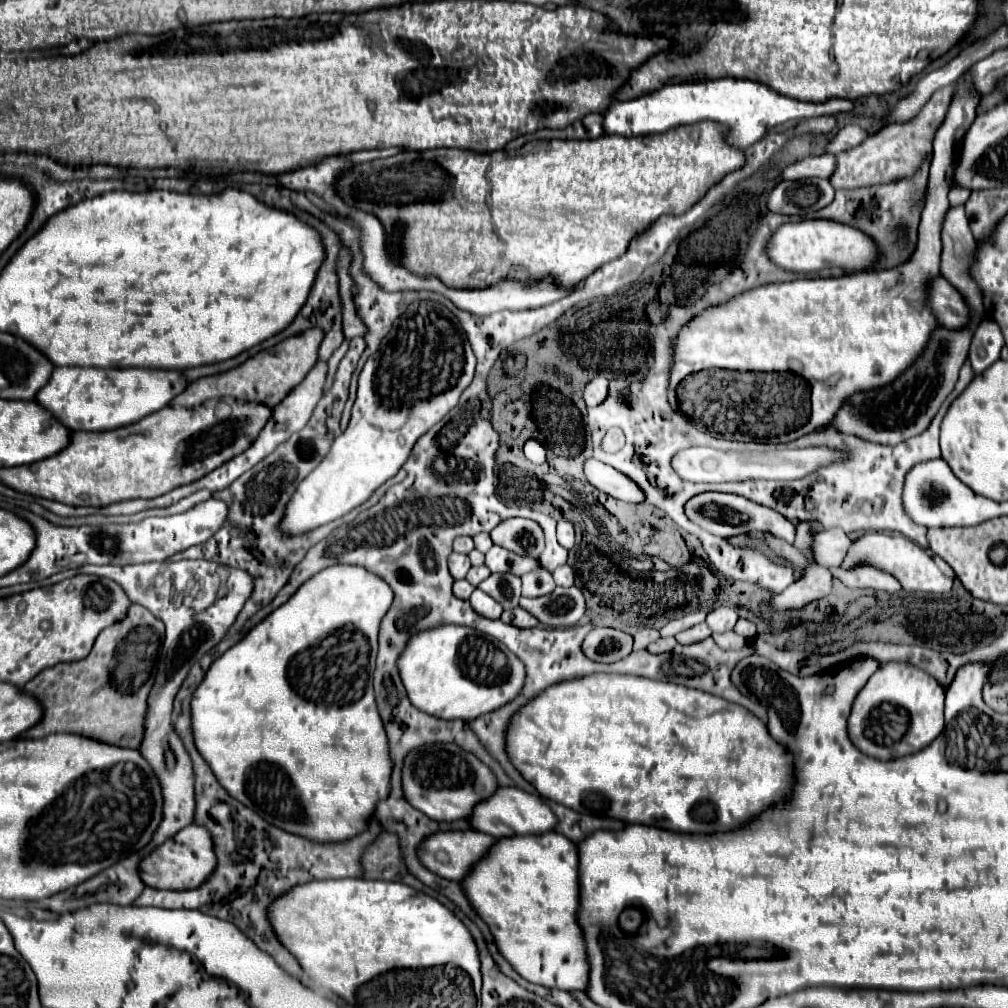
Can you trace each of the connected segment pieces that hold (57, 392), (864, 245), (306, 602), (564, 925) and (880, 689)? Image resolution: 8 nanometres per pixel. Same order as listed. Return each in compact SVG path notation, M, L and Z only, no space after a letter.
M55 368L47 386L39 390L37 402L67 430L77 432L105 432L129 426L141 418L167 406L185 386L181 374L167 374L167 370L143 368L109 368L105 370L59 370Z
M815 218L781 224L767 240L765 254L773 264L791 272L819 272L825 268L861 270L873 264L875 246L867 236L847 224L827 218Z
M329 566L223 652L193 692L195 748L219 784L269 824L315 842L341 842L363 832L375 804L387 796L391 760L375 706L373 670L379 622L391 602L393 590L379 576L361 566Z
M557 832L499 838L459 882L515 972L527 982L567 992L583 990L589 978L583 934L575 922L577 862L577 846Z
M905 662L883 664L853 702L849 738L863 754L879 760L915 754L943 732L943 702L943 686L939 686L939 682L935 682L927 672Z

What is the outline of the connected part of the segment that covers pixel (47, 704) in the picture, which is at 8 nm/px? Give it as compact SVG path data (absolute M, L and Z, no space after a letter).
M131 604L123 622L111 624L97 636L87 658L47 668L39 672L35 680L27 682L23 692L39 700L43 706L43 718L19 738L37 738L47 732L69 732L135 750L139 746L139 738L143 738L147 694L155 680L151 674L151 662L155 652L161 650L163 636L163 622L147 608Z

